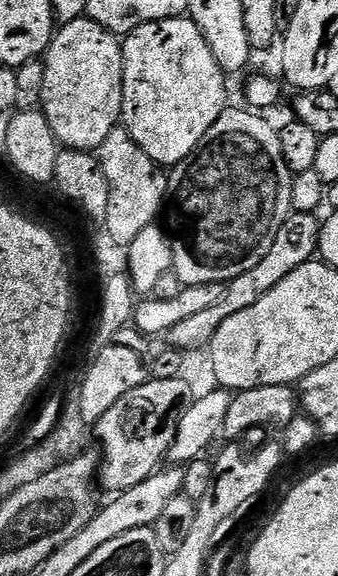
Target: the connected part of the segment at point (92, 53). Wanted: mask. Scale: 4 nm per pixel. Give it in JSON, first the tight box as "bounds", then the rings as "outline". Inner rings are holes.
{"bounds":[41,18,123,153],"outline":[[[80,18],[62,25],[62,27],[56,31],[55,35],[51,37],[51,45],[48,46],[45,55],[42,57],[42,62],[43,69],[45,70],[45,82],[43,86],[41,111],[45,114],[45,118],[53,130],[55,139],[59,141],[64,149],[94,153],[105,142],[105,138],[109,138],[109,134],[114,128],[120,127],[121,124],[123,114],[123,46],[120,37],[114,36],[113,33],[109,30],[105,30],[101,26],[97,26],[97,22]]]}

